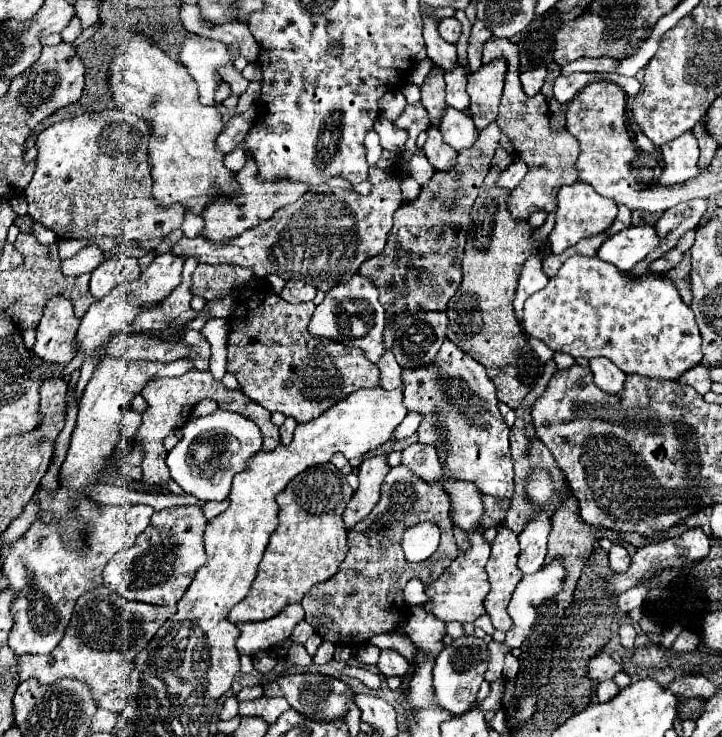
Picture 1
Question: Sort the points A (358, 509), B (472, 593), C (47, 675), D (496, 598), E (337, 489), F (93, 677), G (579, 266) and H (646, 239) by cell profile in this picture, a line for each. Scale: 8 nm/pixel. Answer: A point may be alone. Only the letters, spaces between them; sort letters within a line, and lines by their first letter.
A
B
C F
D
E
G
H

